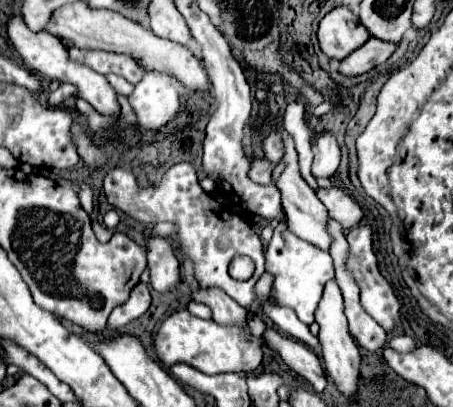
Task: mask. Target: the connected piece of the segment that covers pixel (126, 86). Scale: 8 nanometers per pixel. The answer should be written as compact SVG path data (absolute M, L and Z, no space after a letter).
M106 75L106 79L116 87L116 93L120 93L122 97L128 97L134 91L134 85L120 75Z

